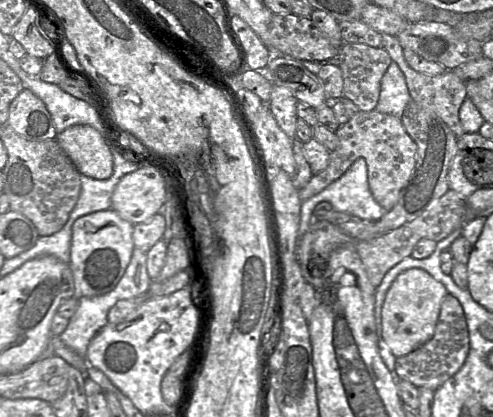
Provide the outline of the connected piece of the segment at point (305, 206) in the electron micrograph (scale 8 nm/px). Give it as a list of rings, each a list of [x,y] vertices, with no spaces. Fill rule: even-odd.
[[[358,158],[350,168],[337,180],[328,185],[324,190],[313,197],[302,201],[300,212],[300,223],[297,231],[297,248],[300,246],[300,240],[310,225],[310,219],[314,208],[320,202],[329,202],[333,210],[345,212],[362,220],[377,221],[387,212],[374,199],[368,184],[367,163],[364,158]]]

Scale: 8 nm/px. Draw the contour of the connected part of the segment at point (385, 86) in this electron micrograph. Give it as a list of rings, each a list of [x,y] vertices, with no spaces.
[[[392,60],[381,80],[381,88],[376,110],[401,118],[411,97],[405,76],[399,66]]]

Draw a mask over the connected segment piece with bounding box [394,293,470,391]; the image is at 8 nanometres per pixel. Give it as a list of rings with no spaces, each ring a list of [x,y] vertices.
[[[448,293],[441,303],[433,337],[411,353],[397,357],[394,375],[396,380],[405,380],[417,388],[436,391],[461,369],[468,356],[469,349],[469,333],[462,305]]]

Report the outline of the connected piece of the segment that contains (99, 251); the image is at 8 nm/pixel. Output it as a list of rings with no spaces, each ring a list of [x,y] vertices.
[[[112,209],[86,214],[74,221],[69,265],[78,298],[100,296],[116,287],[130,262],[134,249],[133,227],[133,224],[122,219]]]

